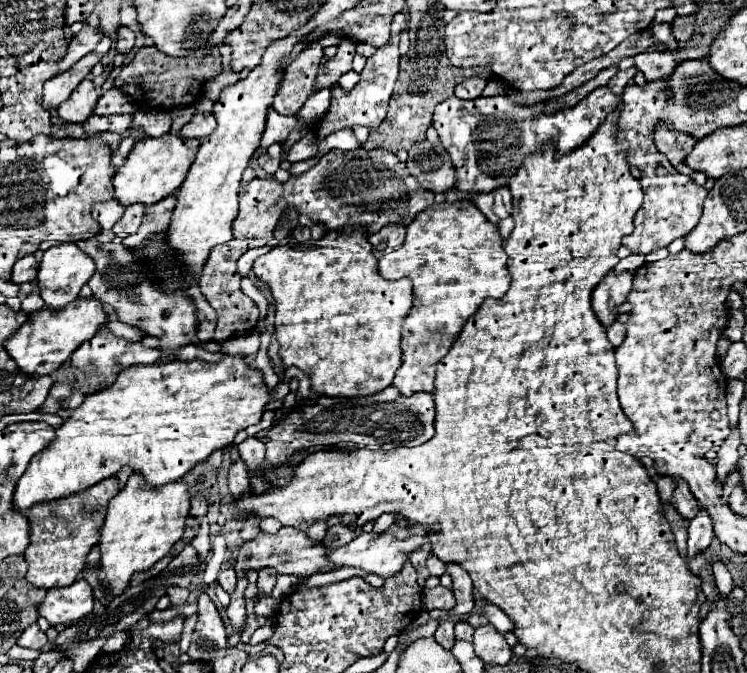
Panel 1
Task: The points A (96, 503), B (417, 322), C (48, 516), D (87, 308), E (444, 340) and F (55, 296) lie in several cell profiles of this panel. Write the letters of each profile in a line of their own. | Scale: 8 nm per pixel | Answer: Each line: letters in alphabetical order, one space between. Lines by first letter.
A C
B E
D
F

